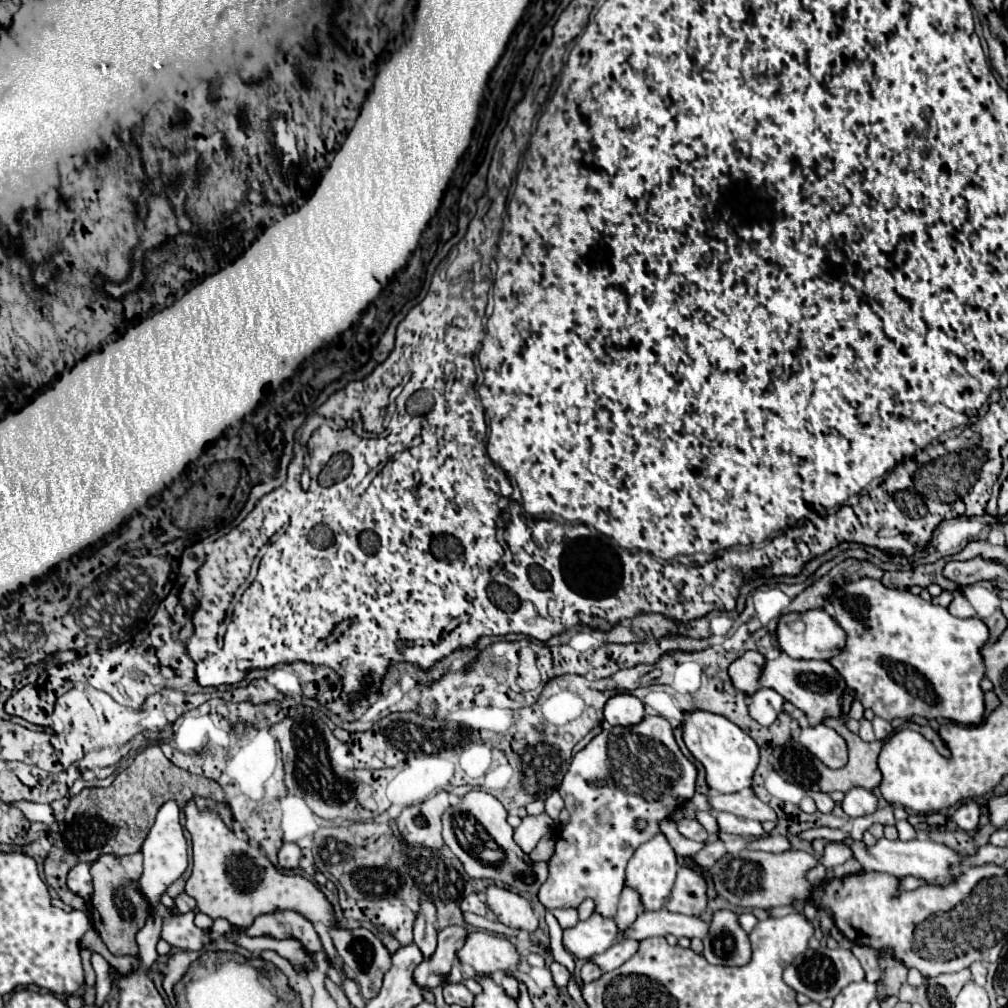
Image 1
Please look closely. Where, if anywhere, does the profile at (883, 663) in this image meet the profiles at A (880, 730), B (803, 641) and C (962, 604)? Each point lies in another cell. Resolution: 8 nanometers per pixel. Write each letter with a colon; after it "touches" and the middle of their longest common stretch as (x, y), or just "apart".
A: touches (883, 718)
B: touches (843, 631)
C: touches (958, 616)

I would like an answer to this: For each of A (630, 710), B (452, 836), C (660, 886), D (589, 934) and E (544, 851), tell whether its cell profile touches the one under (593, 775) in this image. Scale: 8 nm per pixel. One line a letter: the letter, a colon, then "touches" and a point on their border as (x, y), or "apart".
A: touches (627, 725)
B: touches (546, 877)
C: touches (634, 853)
D: touches (603, 916)
E: touches (554, 848)

